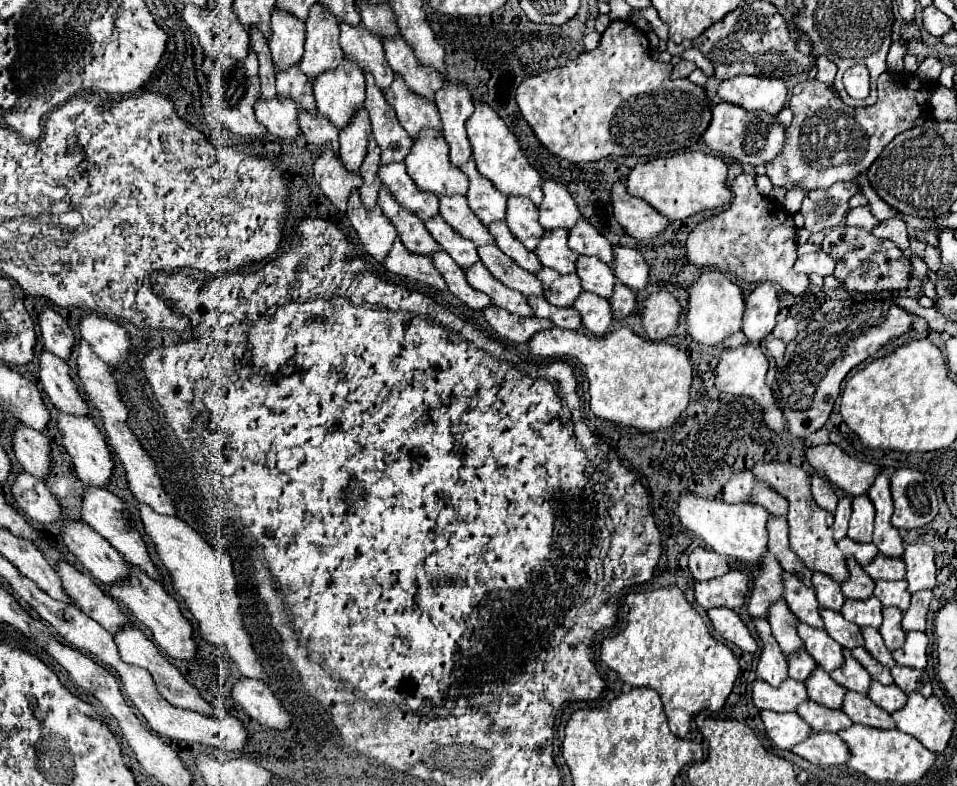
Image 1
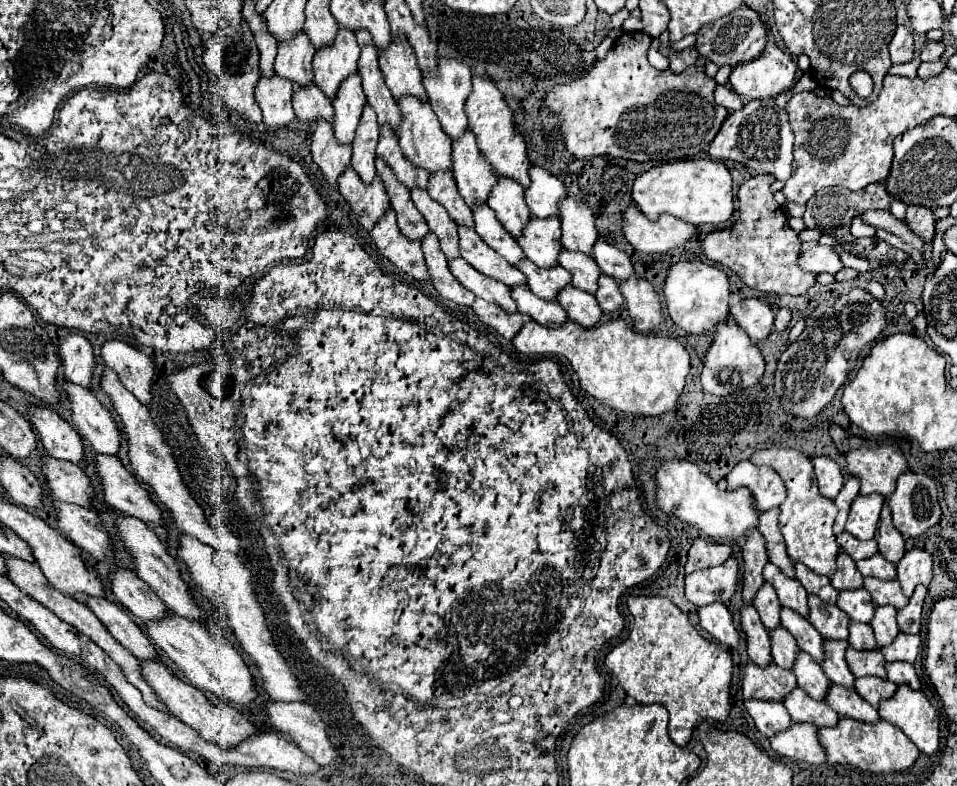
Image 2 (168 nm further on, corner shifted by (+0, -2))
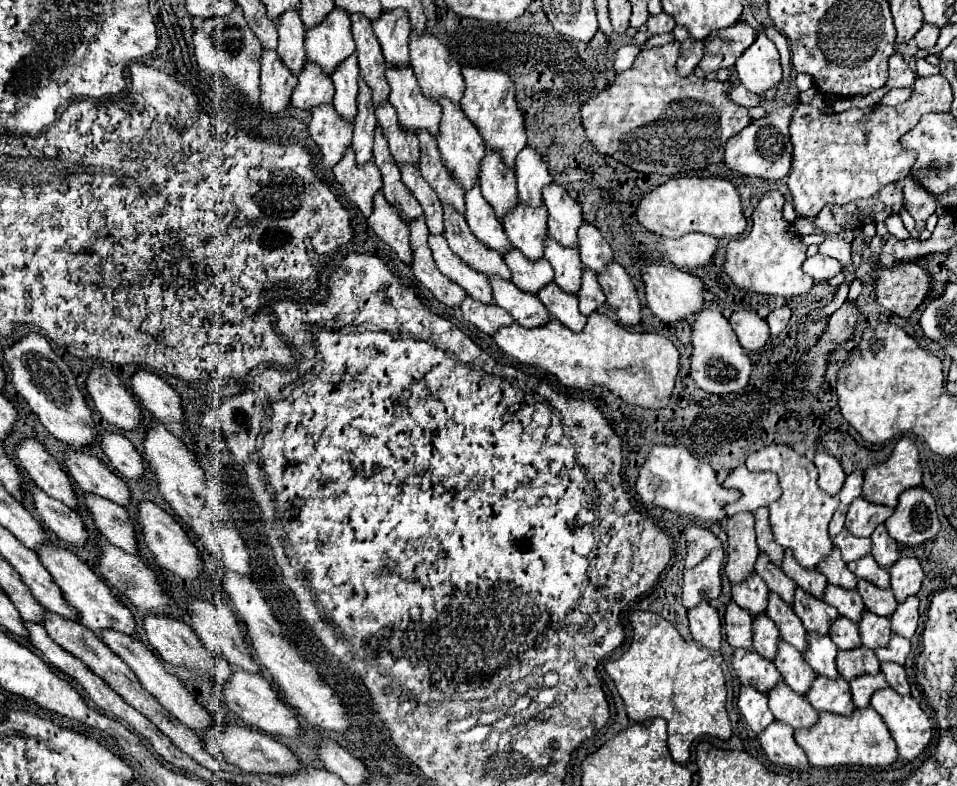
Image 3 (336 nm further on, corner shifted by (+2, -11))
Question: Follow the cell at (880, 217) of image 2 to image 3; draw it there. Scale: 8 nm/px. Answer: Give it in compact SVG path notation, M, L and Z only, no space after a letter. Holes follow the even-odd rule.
M900 214L888 216L886 226L888 226L888 232L890 232L892 236L896 236L898 240L906 240L906 238L910 236L910 232L904 228L904 224L902 224L902 220L900 220Z

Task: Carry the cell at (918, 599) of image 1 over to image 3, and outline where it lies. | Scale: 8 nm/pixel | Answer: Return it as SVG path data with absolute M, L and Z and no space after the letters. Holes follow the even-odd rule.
M910 596L906 598L906 602L898 604L894 614L890 616L890 622L892 622L892 632L904 638L912 638L918 626L918 596Z

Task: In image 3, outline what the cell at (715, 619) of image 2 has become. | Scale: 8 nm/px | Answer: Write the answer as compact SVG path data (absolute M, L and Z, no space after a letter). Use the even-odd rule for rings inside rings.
M708 602L690 608L688 622L692 638L698 644L710 650L720 650L720 616Z

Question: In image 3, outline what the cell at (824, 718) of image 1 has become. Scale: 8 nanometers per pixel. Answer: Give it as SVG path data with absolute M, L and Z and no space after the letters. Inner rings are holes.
M778 682L776 688L768 692L768 706L776 720L790 724L792 728L810 728L818 720L818 712L808 704L808 700L792 692L784 682Z

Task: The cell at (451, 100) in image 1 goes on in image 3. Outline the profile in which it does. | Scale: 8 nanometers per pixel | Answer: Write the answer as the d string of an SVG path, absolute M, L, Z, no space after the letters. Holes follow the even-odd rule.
M412 30L412 34L410 34L410 64L416 72L416 78L422 86L422 92L428 98L440 100L440 96L446 96L454 102L460 102L462 92L464 92L464 80L462 80L462 72L460 72L462 68L452 58L450 50L428 30L422 32L422 34L416 34L416 30Z

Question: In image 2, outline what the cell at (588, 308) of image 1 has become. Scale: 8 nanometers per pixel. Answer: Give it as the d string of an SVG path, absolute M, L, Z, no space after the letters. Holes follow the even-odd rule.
M566 287L564 291L560 291L558 295L558 303L566 309L568 317L582 325L582 327L596 327L600 317L602 317L602 309L598 307L598 301L594 295L576 289L576 287Z

